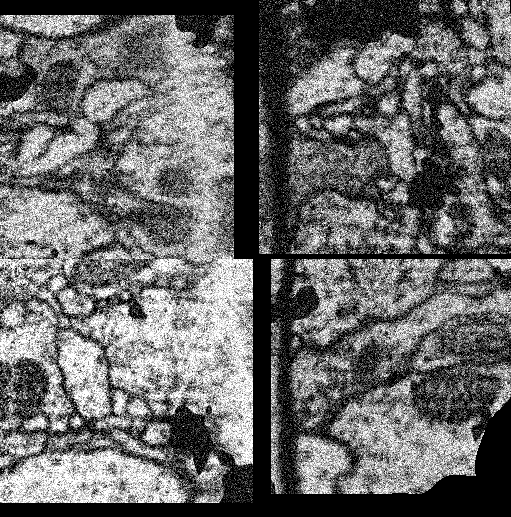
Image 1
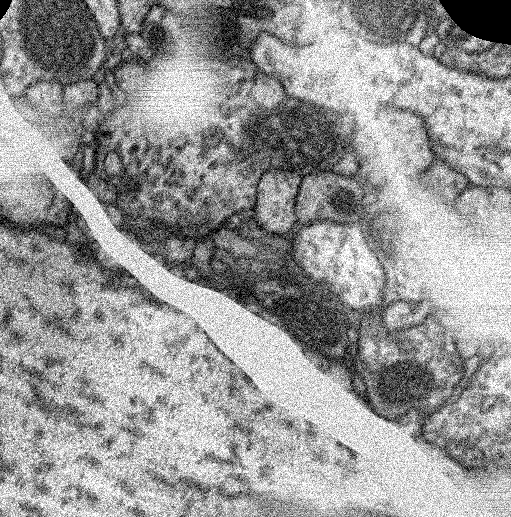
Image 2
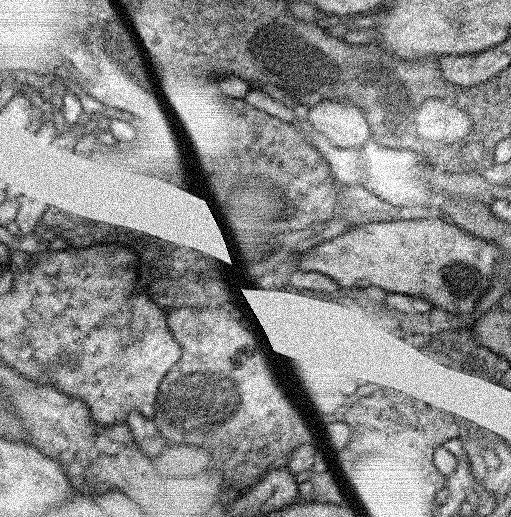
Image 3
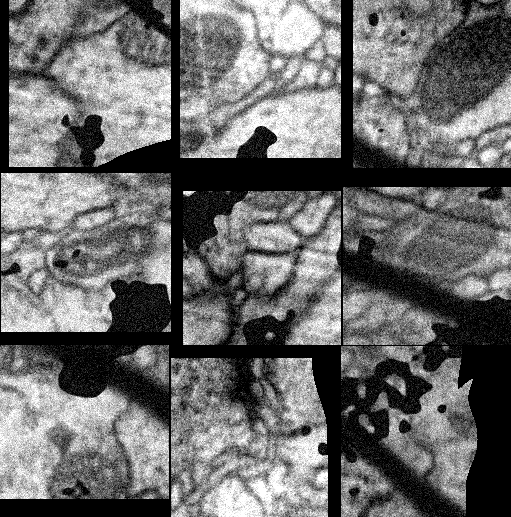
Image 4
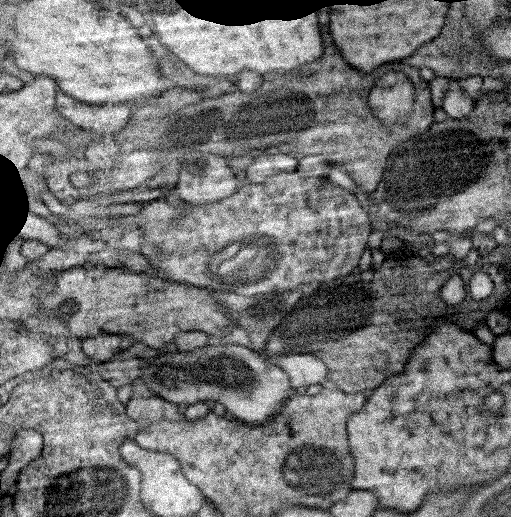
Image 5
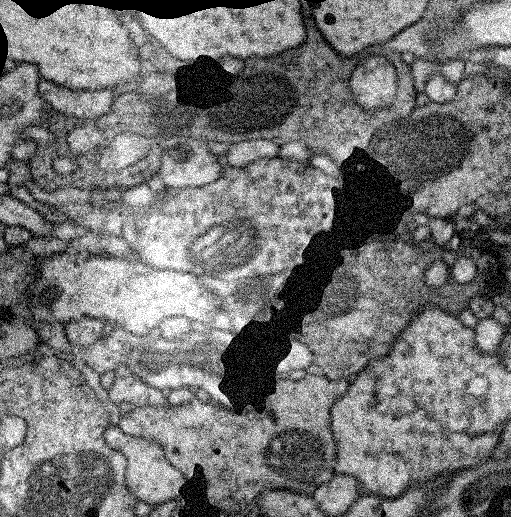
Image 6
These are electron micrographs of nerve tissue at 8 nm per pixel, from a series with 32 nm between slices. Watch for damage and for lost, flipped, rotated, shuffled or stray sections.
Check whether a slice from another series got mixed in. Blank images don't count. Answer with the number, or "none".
2

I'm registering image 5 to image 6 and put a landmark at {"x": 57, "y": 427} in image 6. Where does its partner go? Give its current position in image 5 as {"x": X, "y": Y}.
{"x": 73, "y": 441}

